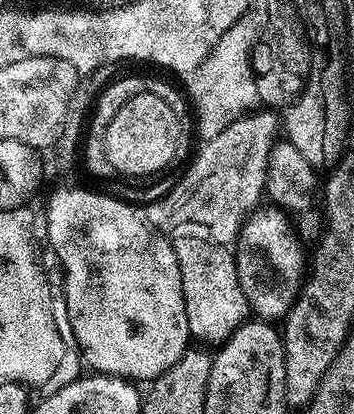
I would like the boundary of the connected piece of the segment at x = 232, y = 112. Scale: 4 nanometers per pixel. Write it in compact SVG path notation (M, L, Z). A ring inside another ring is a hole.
M244 16L217 40L209 56L190 75L191 98L195 101L195 118L199 121L200 139L216 138L237 119L256 105L259 93L255 83L256 71L251 71L251 49L257 46L257 22Z

